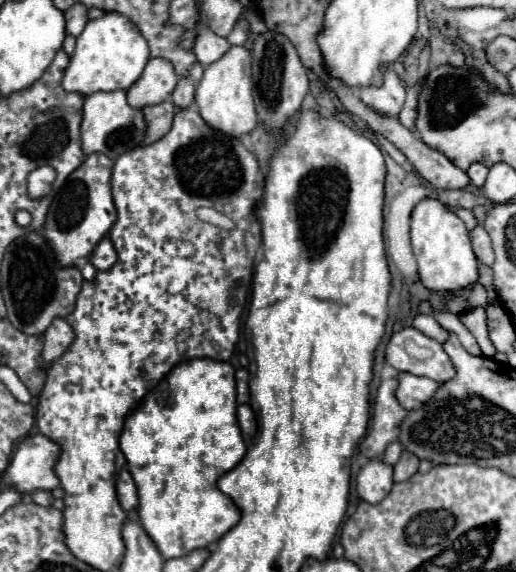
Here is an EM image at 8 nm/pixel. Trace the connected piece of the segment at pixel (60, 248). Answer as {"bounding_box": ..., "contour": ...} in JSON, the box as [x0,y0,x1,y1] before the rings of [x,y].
{"bounding_box":[41,153,117,267],"contour":[[[91,153],[55,193],[41,233],[45,233],[45,241],[49,241],[49,247],[57,257],[57,265],[77,267],[79,259],[91,257],[97,243],[113,227],[117,209],[111,197],[111,167],[113,161],[109,157],[103,153]]]}

